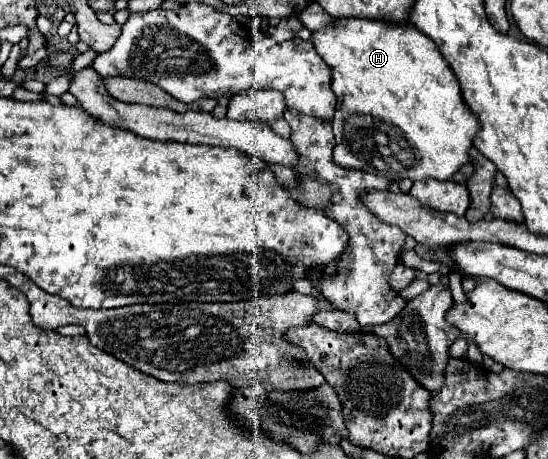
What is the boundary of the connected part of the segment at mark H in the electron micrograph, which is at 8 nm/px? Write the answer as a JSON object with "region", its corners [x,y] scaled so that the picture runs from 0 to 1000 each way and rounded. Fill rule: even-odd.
{"region":[[[646,37],[646,41],[620,41],[609,63],[573,68],[569,89],[573,89],[580,120],[606,146],[606,198],[617,211],[613,246],[609,246],[609,264],[606,264],[609,294],[613,294],[609,355],[617,355],[620,364],[675,373],[675,377],[697,381],[712,394],[730,394],[730,390],[821,394],[825,381],[832,381],[843,359],[858,355],[858,329],[865,325],[865,294],[872,290],[872,255],[854,242],[850,220],[843,216],[843,190],[836,190],[836,168],[828,163],[828,155],[821,155],[821,142],[814,142],[814,129],[807,129],[807,115],[799,111],[796,94],[785,81],[766,72],[755,54],[708,54],[708,50]]]}

